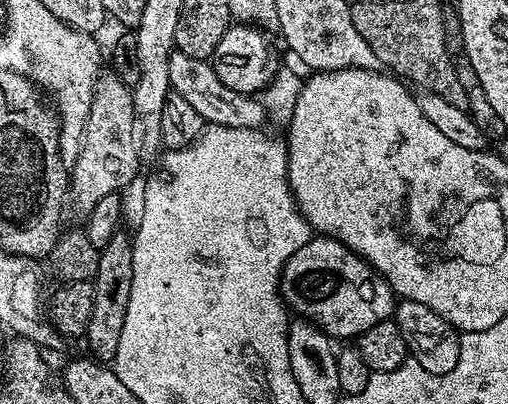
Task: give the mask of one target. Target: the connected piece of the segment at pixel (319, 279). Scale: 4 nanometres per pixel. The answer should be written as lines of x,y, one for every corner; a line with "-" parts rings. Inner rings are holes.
314,235
300,251
286,260
280,282
282,300
299,318
309,319
320,326
331,339
356,339
376,323
394,316
394,288
343,241
334,237

